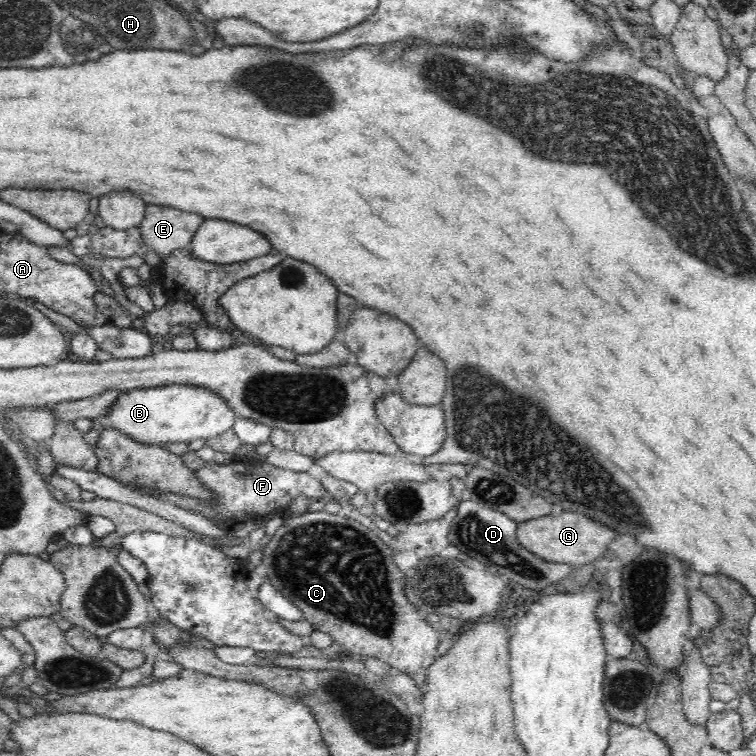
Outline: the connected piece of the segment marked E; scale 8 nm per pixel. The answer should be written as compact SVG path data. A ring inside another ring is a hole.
M147 205L140 224L141 237L159 256L166 257L173 250L188 247L203 216L174 210L168 206Z

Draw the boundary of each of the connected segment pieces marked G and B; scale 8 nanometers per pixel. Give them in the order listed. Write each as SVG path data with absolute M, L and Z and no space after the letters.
M552 510L550 514L533 518L519 523L515 536L522 548L538 555L548 562L566 563L569 565L583 565L592 563L609 551L608 546L618 538L616 530L610 526L602 526L602 522L594 522L586 518L586 514L574 512L558 512Z
M172 383L124 392L99 419L105 428L114 427L137 442L164 447L165 444L189 444L192 440L218 436L233 427L235 415L226 400L208 387Z

